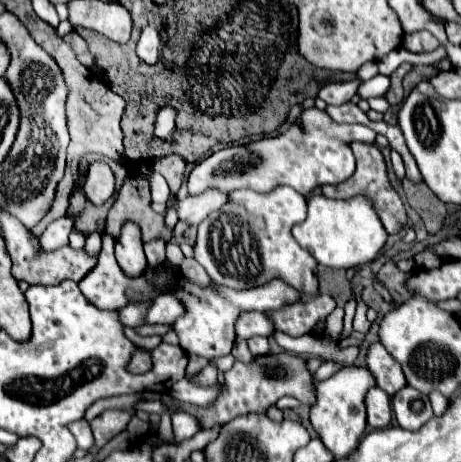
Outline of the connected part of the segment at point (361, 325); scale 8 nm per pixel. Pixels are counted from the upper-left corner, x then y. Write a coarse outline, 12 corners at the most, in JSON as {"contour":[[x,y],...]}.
{"contour":[[356,299],[353,330],[367,333],[371,322],[367,319],[368,305]]}

